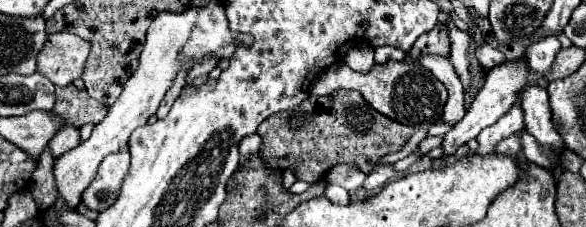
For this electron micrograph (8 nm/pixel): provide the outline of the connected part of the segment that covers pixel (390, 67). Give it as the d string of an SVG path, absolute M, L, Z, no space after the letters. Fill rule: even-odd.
M389 61L384 64L375 64L368 73L360 75L358 71L352 71L345 63L339 63L328 67L310 87L310 95L330 95L336 89L354 89L360 91L362 97L382 115L404 123L418 127L420 123L438 121L442 117L442 109L446 103L446 87L424 67L412 61Z

